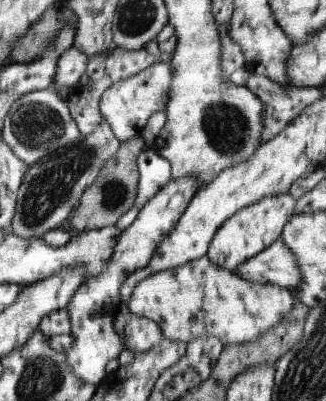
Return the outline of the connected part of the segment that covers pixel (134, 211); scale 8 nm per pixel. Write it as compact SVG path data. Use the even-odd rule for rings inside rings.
M145 149L137 159L139 169L138 193L132 208L123 213L115 226L124 231L130 227L140 215L140 211L148 201L152 200L172 179L172 162L153 149Z

